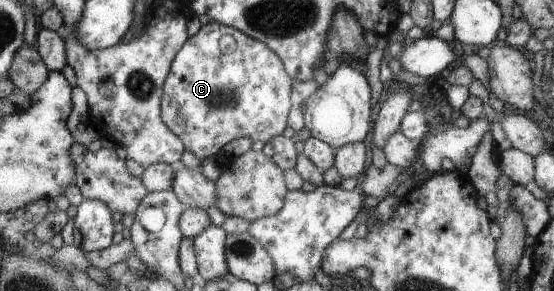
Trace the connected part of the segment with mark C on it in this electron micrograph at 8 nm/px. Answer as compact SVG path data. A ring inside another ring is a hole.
M209 22L181 47L165 79L160 116L165 126L181 139L186 151L198 160L227 150L228 143L241 137L266 143L280 135L290 110L290 78L281 59L265 43L249 38L233 27Z

